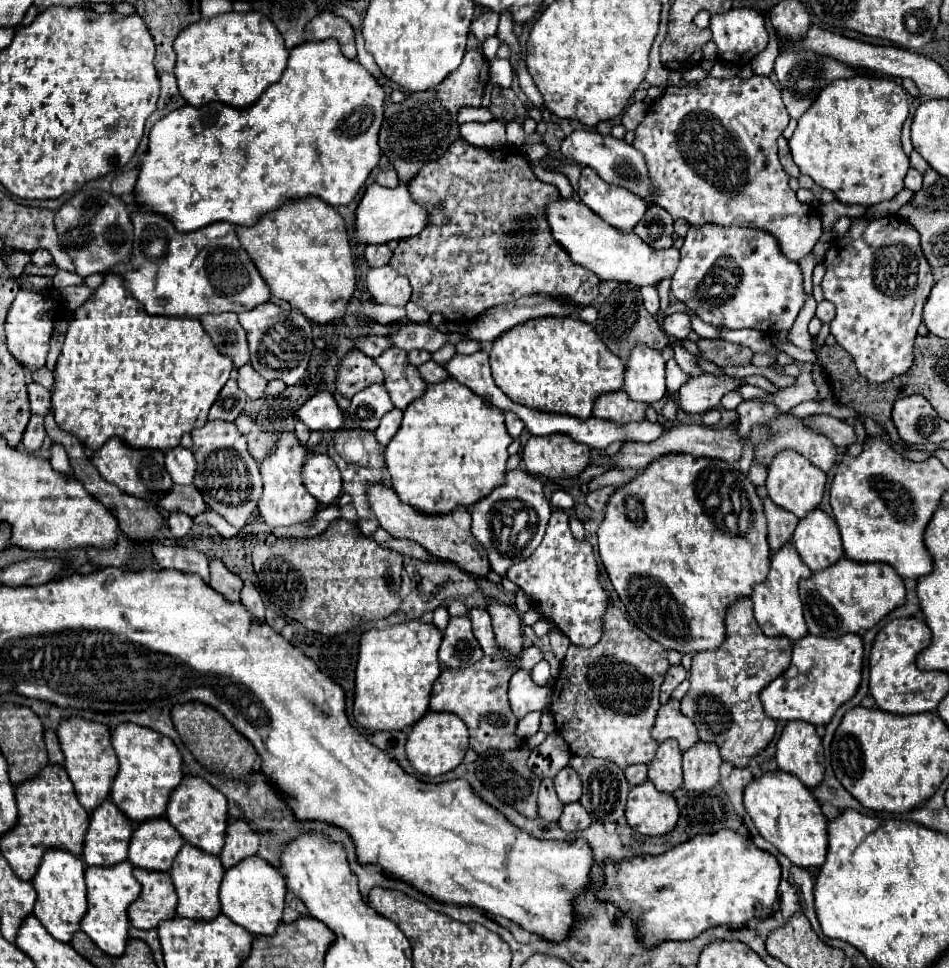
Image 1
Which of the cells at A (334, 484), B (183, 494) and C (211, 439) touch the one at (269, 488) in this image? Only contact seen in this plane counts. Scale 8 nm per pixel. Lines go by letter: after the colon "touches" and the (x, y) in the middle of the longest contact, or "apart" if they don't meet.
A: touches (304, 484)
B: apart
C: touches (261, 487)

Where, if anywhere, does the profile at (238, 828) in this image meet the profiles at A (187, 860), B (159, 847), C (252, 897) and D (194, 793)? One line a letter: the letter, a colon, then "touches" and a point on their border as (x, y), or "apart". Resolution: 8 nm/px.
A: touches (222, 862)
B: apart
C: touches (240, 861)
D: touches (224, 838)

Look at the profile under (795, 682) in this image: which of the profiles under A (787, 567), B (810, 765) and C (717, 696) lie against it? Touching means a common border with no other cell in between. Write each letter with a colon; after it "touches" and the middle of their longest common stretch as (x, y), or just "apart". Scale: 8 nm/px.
A: touches (800, 638)
B: touches (802, 722)
C: touches (772, 681)

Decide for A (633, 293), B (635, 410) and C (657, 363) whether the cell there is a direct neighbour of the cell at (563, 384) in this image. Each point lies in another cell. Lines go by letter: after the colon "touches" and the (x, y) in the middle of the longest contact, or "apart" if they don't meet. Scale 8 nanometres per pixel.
A: touches (606, 346)
B: touches (601, 395)
C: touches (623, 375)

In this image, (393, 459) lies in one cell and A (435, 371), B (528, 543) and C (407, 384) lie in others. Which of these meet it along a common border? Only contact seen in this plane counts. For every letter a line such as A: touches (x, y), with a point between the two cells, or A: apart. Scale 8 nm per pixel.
A: touches (438, 382)
B: touches (491, 491)
C: touches (416, 398)

